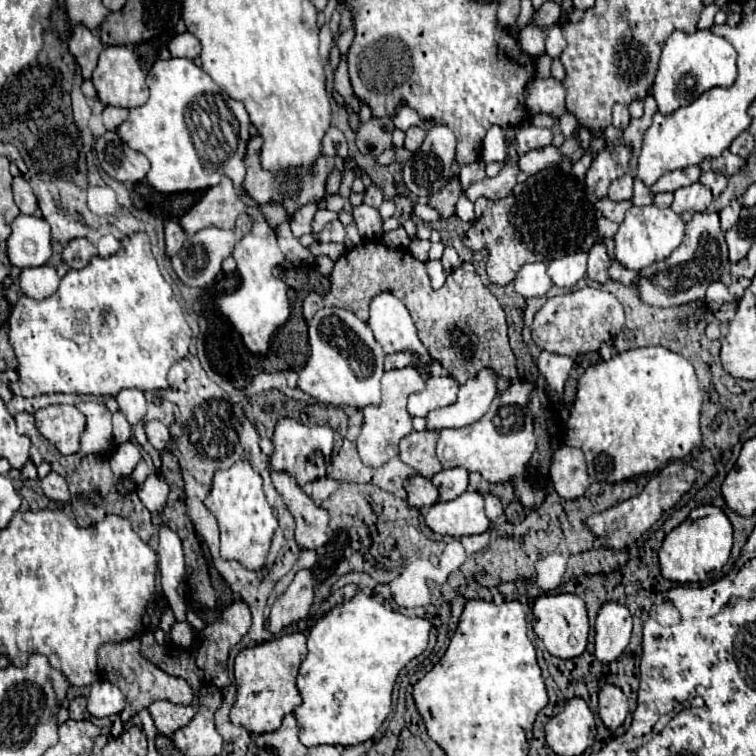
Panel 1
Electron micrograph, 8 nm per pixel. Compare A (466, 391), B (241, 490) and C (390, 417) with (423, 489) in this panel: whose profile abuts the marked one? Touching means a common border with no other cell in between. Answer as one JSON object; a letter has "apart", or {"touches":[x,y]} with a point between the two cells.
{"A":"apart","B":"apart","C":"apart"}

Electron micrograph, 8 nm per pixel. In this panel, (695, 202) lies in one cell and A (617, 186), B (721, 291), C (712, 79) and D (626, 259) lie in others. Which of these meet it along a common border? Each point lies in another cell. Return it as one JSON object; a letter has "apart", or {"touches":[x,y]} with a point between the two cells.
{"A":"apart","B":"apart","C":"apart","D":{"touches":[677,213]}}

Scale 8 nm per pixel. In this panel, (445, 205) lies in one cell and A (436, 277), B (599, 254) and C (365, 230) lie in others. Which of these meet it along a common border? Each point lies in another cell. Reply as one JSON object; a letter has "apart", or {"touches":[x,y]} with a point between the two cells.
{"A":"apart","B":"apart","C":"apart"}

